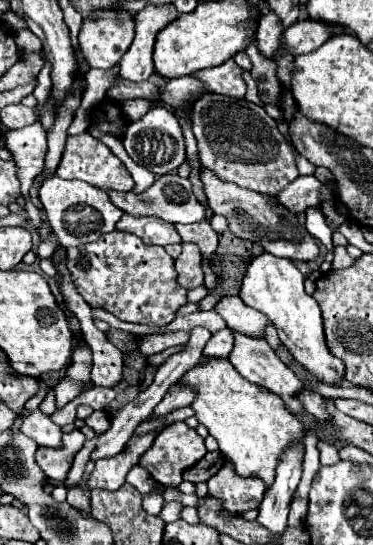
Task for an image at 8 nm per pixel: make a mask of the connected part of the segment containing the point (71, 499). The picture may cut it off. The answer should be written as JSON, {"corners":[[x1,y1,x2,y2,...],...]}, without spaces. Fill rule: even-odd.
{"corners":[[80,486,68,488,68,498,66,498,66,502,68,502,72,508,78,508,78,512,86,512,86,516,92,518,92,508,90,508,88,492,82,490]]}

